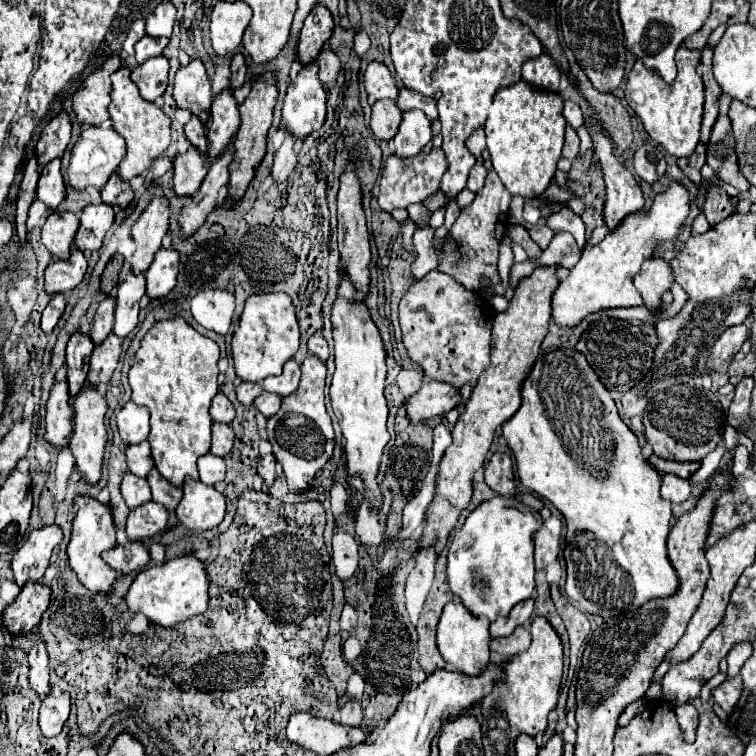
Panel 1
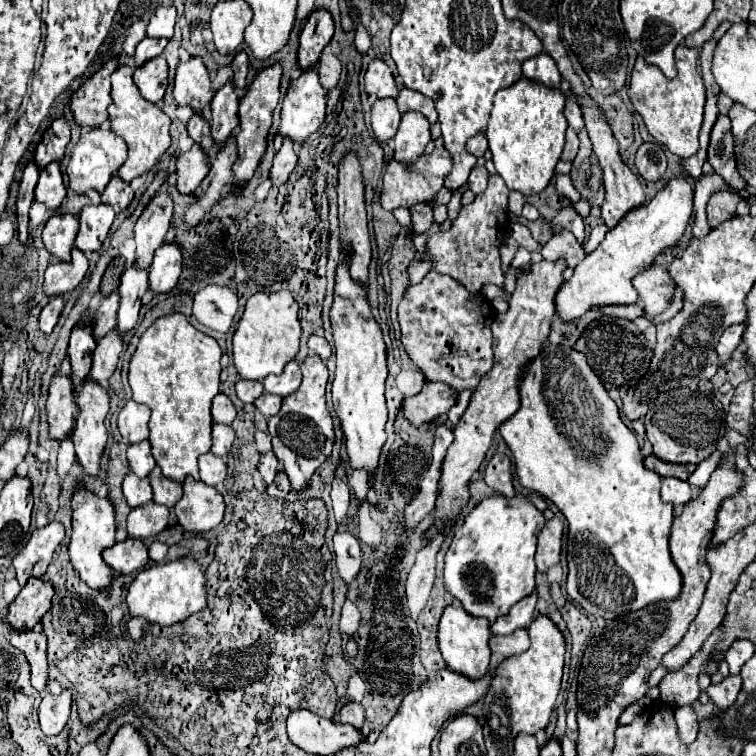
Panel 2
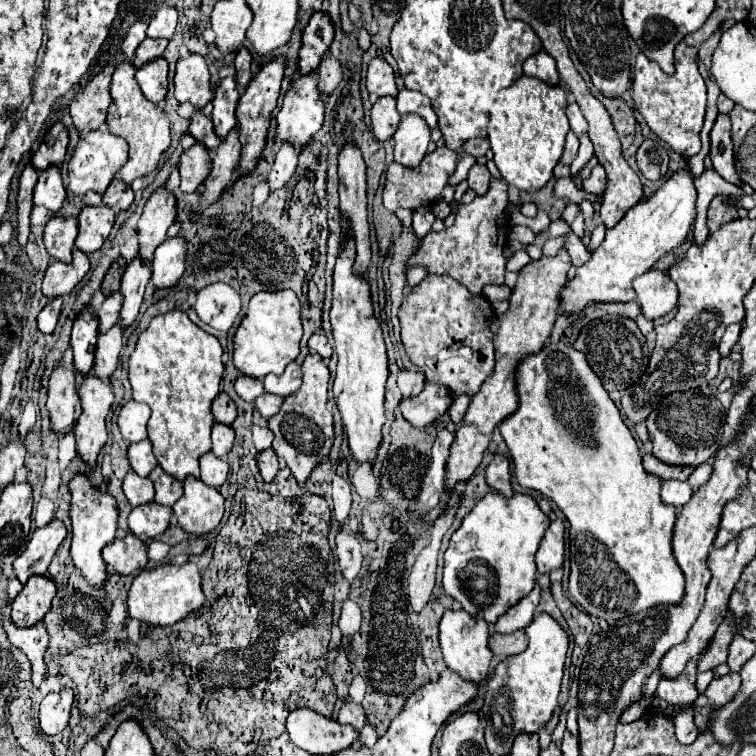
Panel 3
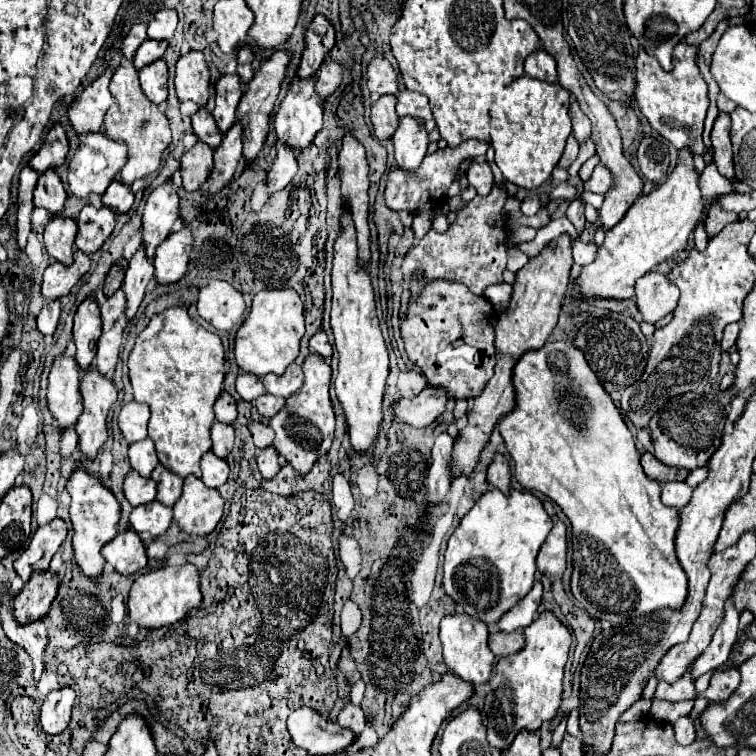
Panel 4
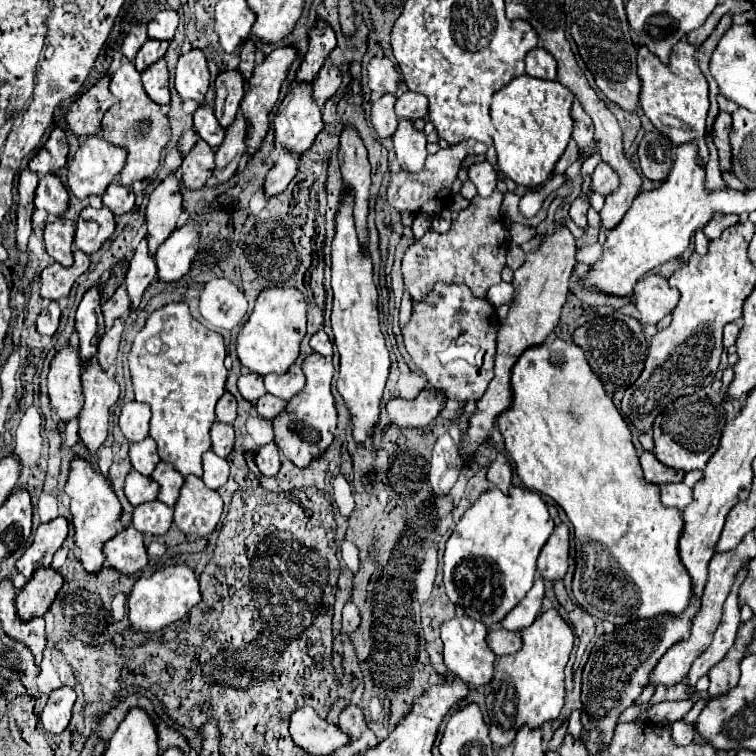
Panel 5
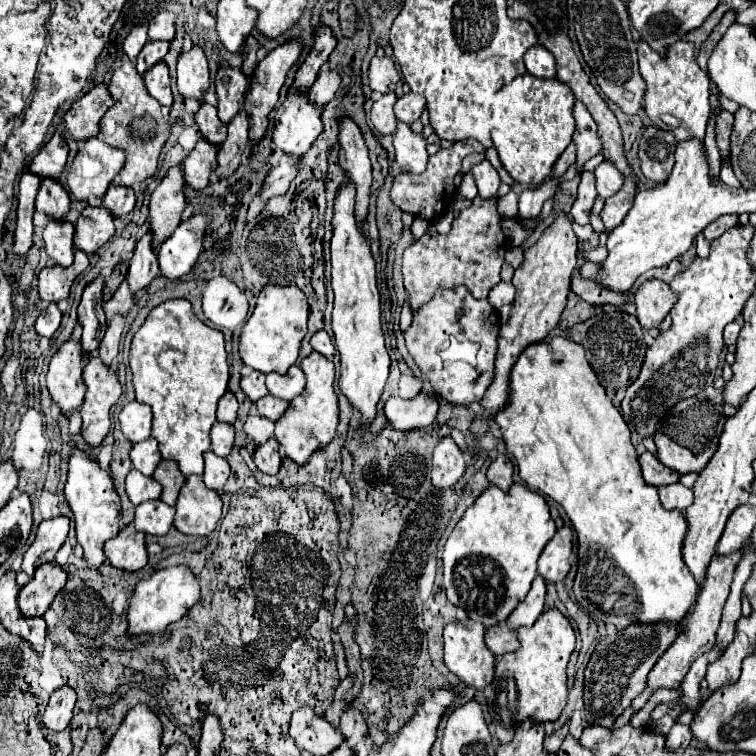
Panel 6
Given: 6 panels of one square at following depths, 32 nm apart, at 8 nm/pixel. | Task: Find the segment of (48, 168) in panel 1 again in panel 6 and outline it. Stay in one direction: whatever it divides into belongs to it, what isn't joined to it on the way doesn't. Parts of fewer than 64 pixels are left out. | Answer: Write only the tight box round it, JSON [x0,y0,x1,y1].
[36,178,70,220]

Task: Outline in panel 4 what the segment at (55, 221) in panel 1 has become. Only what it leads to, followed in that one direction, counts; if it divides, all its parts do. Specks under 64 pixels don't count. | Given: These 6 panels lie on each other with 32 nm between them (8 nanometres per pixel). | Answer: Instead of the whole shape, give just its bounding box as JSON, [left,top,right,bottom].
[44,216,78,264]

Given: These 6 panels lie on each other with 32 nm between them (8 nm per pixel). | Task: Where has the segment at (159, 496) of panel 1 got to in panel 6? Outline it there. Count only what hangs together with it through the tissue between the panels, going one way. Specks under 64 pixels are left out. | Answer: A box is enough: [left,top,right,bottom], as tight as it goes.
[152,460,184,506]

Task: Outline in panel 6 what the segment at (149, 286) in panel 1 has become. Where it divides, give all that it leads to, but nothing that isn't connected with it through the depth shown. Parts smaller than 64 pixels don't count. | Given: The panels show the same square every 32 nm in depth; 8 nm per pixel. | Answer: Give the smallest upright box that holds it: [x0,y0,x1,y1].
[156,214,208,280]

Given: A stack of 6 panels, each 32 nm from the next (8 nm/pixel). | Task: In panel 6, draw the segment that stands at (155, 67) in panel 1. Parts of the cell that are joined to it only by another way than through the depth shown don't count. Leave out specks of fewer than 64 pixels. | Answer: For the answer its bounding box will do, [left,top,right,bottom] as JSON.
[144,60,172,106]

